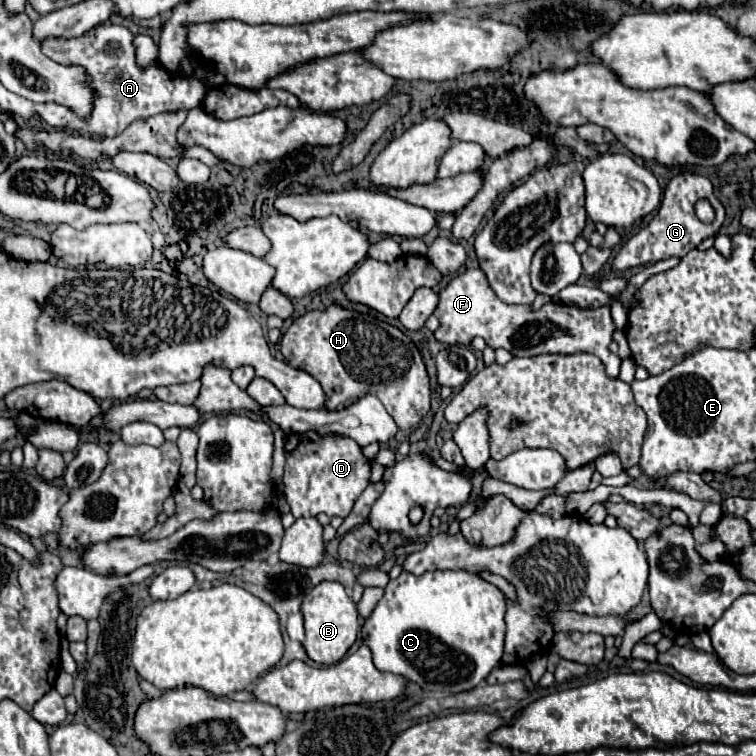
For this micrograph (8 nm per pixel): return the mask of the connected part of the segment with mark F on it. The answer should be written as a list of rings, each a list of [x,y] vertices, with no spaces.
[[[467,269],[465,273],[459,273],[443,291],[439,291],[439,307],[433,315],[441,321],[441,327],[435,331],[435,339],[447,345],[467,345],[477,335],[483,337],[491,349],[507,349],[513,357],[535,357],[543,353],[571,355],[583,351],[597,355],[609,377],[619,375],[621,359],[609,351],[615,323],[611,307],[607,305],[581,309],[575,305],[545,303],[539,311],[531,311],[529,305],[507,305],[487,285],[481,269]]]

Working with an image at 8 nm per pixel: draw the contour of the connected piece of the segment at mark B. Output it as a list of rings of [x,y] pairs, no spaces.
[[[323,581],[315,587],[301,605],[301,613],[305,617],[305,641],[303,647],[307,655],[321,665],[333,665],[343,659],[349,647],[357,639],[359,631],[359,613],[353,599],[345,593],[345,587],[337,581]]]

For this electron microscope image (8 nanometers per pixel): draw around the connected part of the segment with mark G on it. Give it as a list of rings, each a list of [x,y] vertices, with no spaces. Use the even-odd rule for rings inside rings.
[[[683,173],[679,177],[673,177],[663,193],[663,201],[661,207],[657,211],[657,215],[653,217],[653,221],[643,227],[635,237],[631,237],[621,251],[615,255],[611,269],[613,271],[625,271],[631,267],[639,267],[645,263],[657,263],[661,259],[669,259],[669,257],[685,257],[691,249],[695,249],[703,239],[713,237],[725,219],[725,209],[719,203],[719,199],[713,193],[713,185],[707,177],[701,175],[693,175],[693,173]],[[699,199],[707,199],[711,203],[711,207],[715,209],[715,219],[713,223],[703,223],[697,215],[695,215],[695,203]]]

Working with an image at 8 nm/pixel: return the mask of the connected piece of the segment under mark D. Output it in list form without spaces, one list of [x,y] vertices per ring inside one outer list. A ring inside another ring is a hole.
[[[315,431],[303,433],[303,435],[289,435],[285,441],[285,475],[281,479],[285,499],[291,507],[291,513],[295,517],[317,517],[319,513],[327,513],[329,517],[347,517],[357,501],[357,497],[367,489],[369,475],[371,475],[371,463],[361,453],[361,447],[349,439],[349,437],[335,437],[335,435],[317,435]]]

